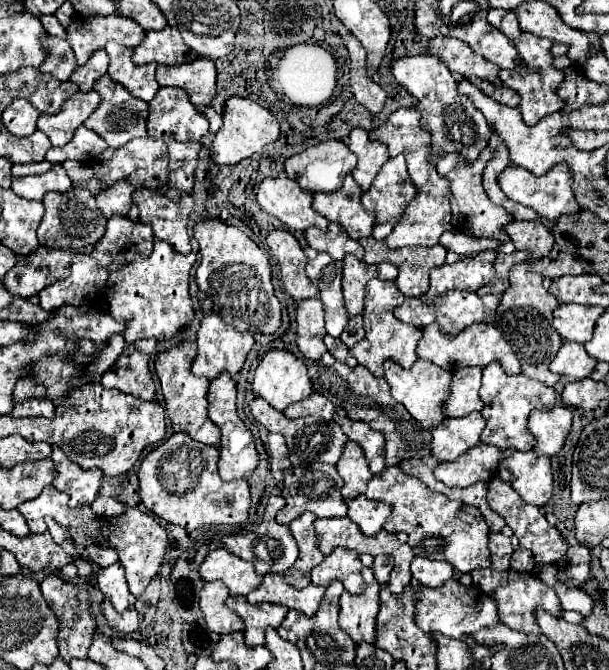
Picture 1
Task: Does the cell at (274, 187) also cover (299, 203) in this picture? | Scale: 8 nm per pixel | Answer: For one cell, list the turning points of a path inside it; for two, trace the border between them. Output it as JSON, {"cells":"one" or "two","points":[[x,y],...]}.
{"cells":"one","points":[[286,196]]}

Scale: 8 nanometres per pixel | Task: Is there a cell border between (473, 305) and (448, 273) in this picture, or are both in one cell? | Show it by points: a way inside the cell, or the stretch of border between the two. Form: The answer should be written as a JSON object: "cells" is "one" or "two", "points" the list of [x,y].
{"cells":"two","points":[[422,297],[422,299],[425,302],[434,303],[434,301],[438,299],[439,296],[444,296],[447,292],[450,291],[466,290],[476,292]]}

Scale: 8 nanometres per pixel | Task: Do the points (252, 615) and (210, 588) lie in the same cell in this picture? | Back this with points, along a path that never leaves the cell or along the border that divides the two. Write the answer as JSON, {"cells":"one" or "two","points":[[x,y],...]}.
{"cells":"two","points":[[230,596],[225,604],[227,608],[230,608],[233,612],[237,613],[237,616],[241,617],[245,625],[244,631]]}

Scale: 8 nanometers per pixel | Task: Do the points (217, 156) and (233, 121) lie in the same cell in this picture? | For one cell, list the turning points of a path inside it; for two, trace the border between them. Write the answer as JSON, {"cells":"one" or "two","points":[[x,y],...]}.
{"cells":"one","points":[[232,141]]}

